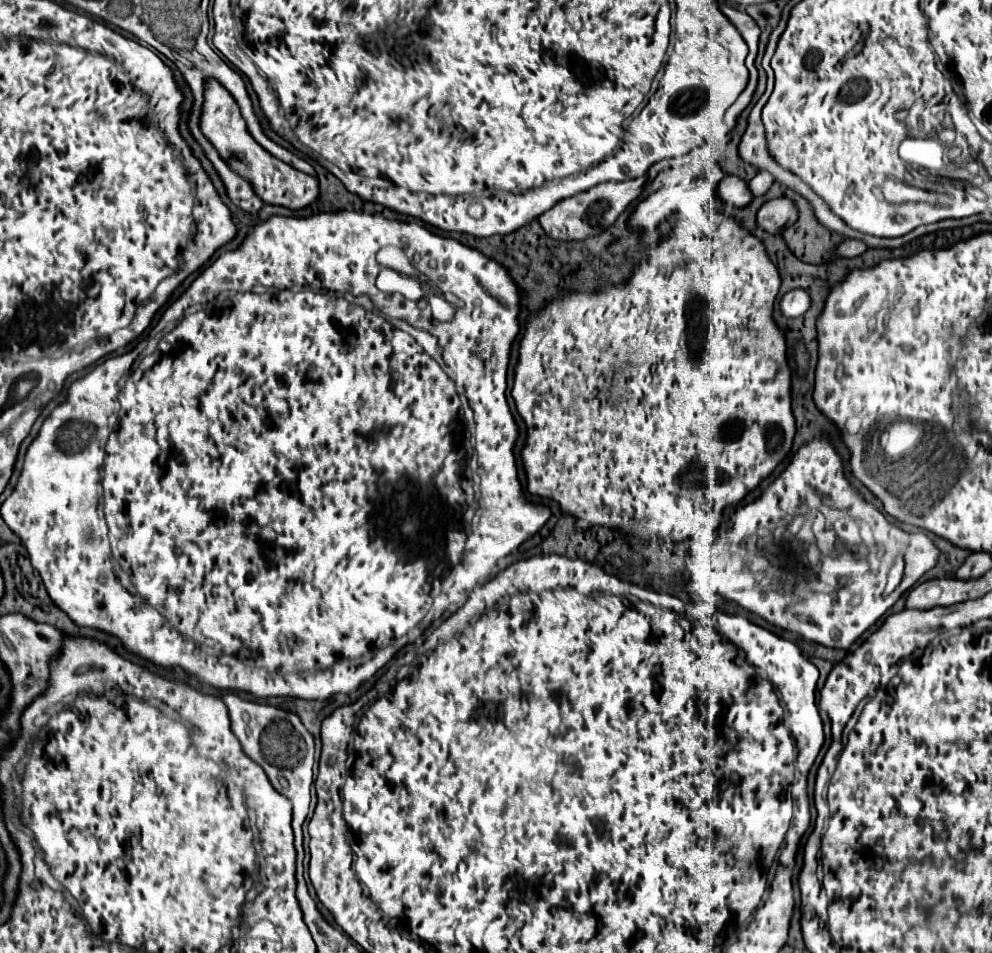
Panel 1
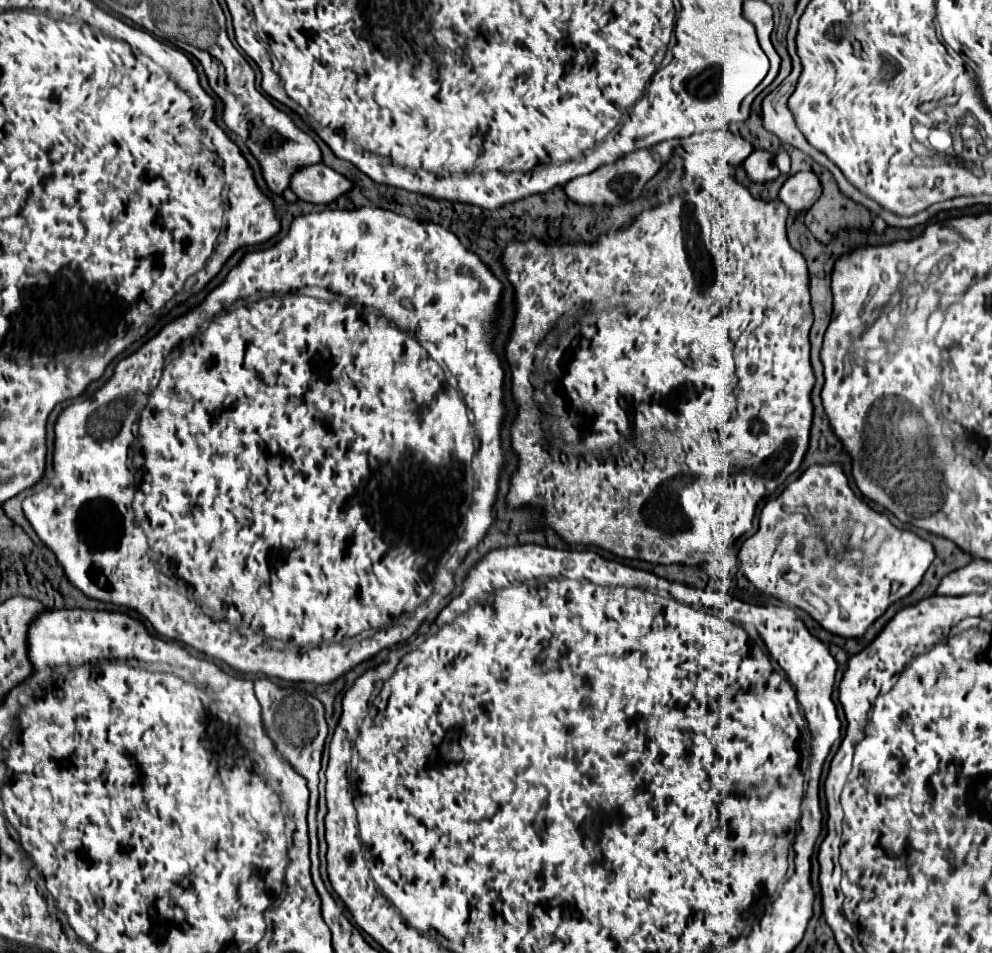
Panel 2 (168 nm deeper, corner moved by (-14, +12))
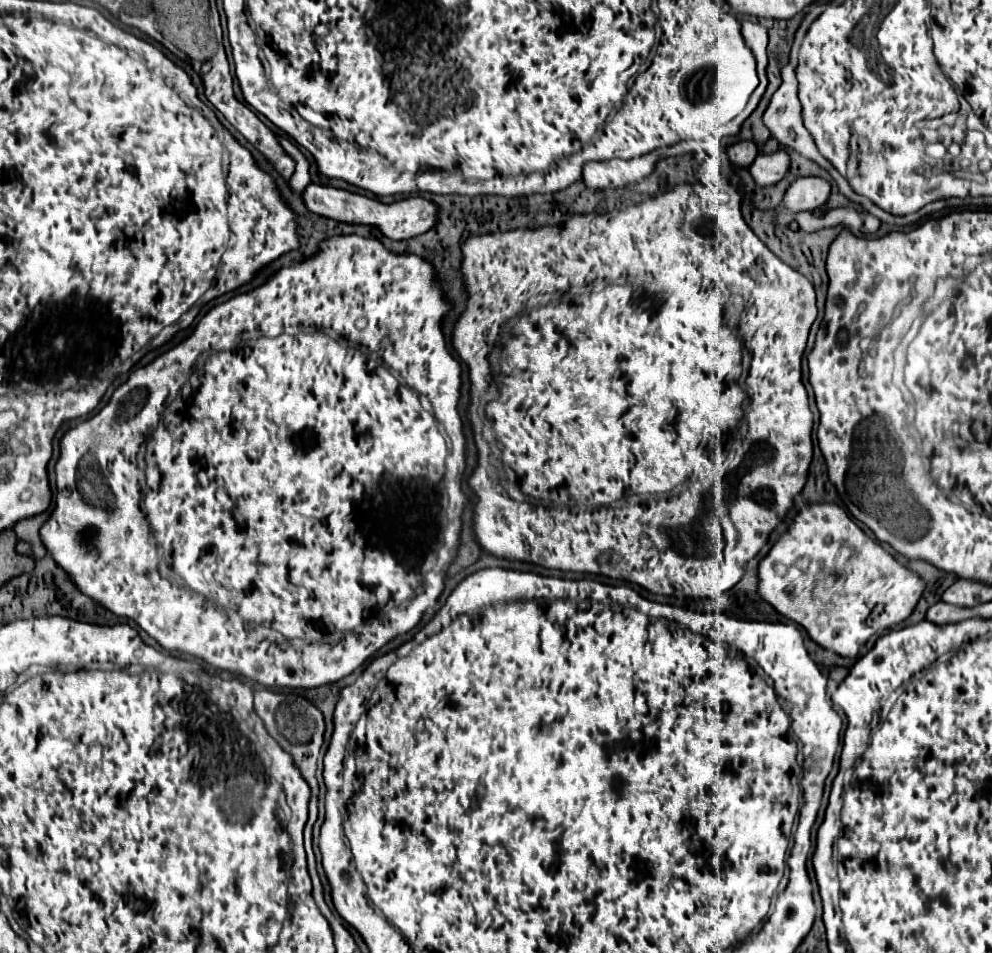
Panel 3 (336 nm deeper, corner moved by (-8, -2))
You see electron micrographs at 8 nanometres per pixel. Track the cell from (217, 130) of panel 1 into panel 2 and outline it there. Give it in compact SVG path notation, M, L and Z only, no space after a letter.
M325 163L299 169L291 179L291 189L309 203L331 203L353 189L353 183Z

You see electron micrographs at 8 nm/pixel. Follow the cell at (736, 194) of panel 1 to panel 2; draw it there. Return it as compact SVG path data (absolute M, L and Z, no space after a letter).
M763 149L753 151L743 161L743 167L745 167L749 179L755 183L767 183L767 181L773 181L781 175L777 165L775 165L775 155L769 151L763 151Z

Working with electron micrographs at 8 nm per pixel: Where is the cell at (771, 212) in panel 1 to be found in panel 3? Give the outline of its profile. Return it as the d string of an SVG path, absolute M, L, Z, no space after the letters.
M799 177L795 179L783 199L783 209L797 213L797 211L813 211L825 205L829 197L829 183L819 177Z

